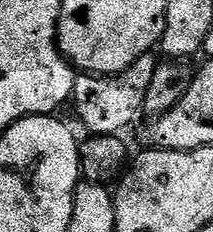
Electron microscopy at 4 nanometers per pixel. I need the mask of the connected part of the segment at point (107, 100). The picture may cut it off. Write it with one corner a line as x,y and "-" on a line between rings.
152,52
142,54
138,62
134,62
126,70
122,70
116,76
93,76
91,74
77,75
72,91
71,103
76,104
76,116
89,128
92,136
114,136
123,133
123,128
128,128
144,112
146,102
146,90
150,90
150,82
154,82
154,70
158,63

